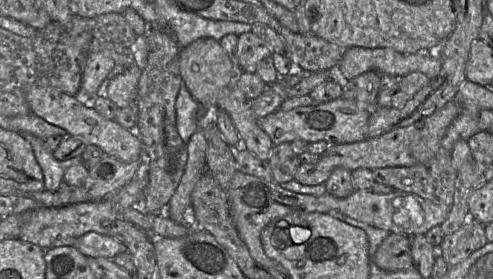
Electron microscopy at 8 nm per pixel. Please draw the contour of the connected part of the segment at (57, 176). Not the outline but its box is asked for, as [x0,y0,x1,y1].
[17,132,85,191]

